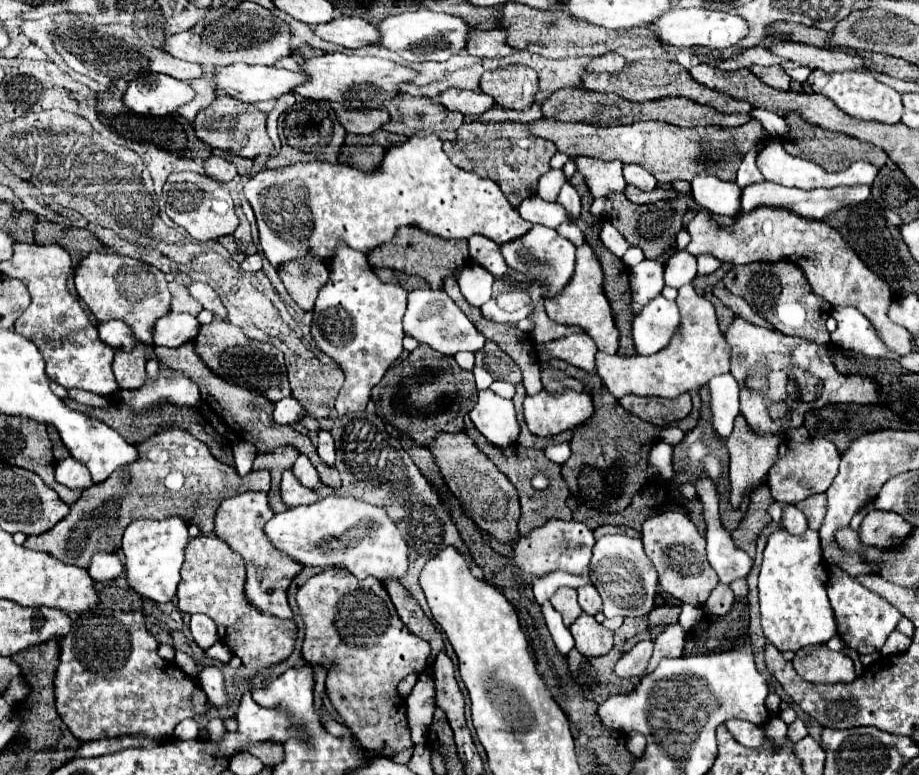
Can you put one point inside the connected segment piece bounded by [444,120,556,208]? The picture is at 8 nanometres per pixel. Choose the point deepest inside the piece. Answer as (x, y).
(506, 152)

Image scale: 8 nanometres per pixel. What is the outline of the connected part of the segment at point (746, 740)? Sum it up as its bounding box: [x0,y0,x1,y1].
[726,720,766,748]

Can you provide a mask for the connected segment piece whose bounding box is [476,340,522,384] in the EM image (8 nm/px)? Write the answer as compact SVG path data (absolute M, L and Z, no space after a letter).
M488 340L484 348L476 352L476 366L486 368L494 380L504 380L510 384L518 384L522 380L522 374L512 362L512 358L506 352L502 352L492 340Z

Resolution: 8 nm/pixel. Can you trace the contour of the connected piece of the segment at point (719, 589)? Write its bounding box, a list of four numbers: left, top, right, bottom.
[704,584,734,614]

